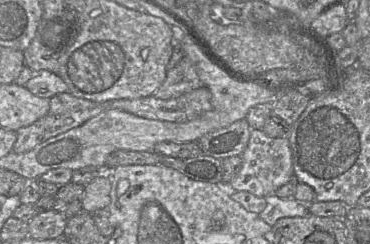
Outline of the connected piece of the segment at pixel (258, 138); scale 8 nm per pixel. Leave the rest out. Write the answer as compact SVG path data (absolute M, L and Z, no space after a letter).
M251 129L248 145L241 157L243 163L238 175L229 184L225 184L222 181L217 183L221 189L230 191L230 196L235 191L247 191L257 197L267 197L274 194L282 185L294 180L292 151L288 138L271 138L263 130Z

